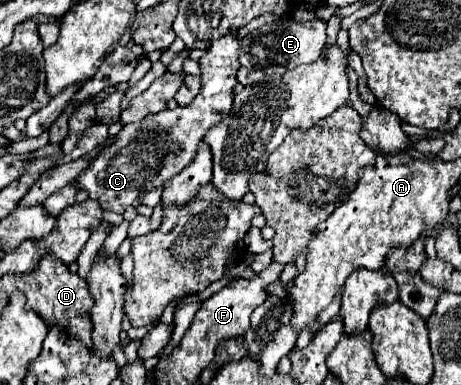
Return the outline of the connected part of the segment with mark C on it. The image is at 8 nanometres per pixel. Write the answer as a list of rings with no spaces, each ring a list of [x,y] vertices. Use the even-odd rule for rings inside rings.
[[[232,31],[214,41],[204,57],[200,57],[200,71],[202,71],[202,89],[194,97],[194,101],[186,107],[164,109],[146,117],[140,123],[132,123],[122,127],[116,135],[114,143],[106,147],[104,155],[110,159],[102,159],[102,151],[84,167],[84,173],[76,177],[80,189],[88,189],[90,197],[100,203],[104,211],[124,213],[126,207],[134,203],[134,199],[142,191],[152,191],[182,169],[186,169],[194,157],[204,133],[212,129],[212,125],[224,121],[232,109],[234,101],[234,87],[238,85],[236,73],[240,69],[240,49],[242,39]]]

